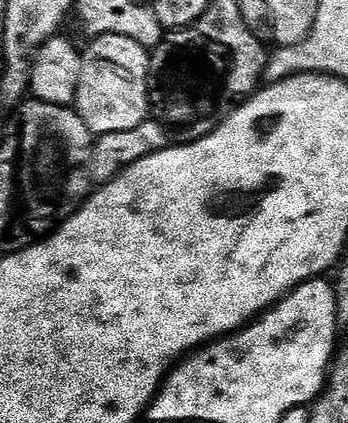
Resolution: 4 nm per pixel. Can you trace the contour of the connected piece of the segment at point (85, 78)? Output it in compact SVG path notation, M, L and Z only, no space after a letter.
M105 34L91 41L87 50L81 51L82 67L76 109L88 124L90 133L97 136L108 132L125 132L136 124L147 121L150 105L150 55L151 51L128 36Z

